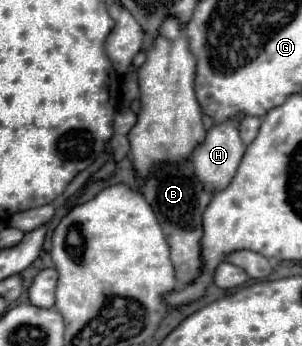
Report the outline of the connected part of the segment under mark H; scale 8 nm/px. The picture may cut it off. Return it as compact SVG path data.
M231 119L215 123L193 149L193 167L199 181L205 183L209 191L225 189L235 177L243 153L245 145L235 123Z

